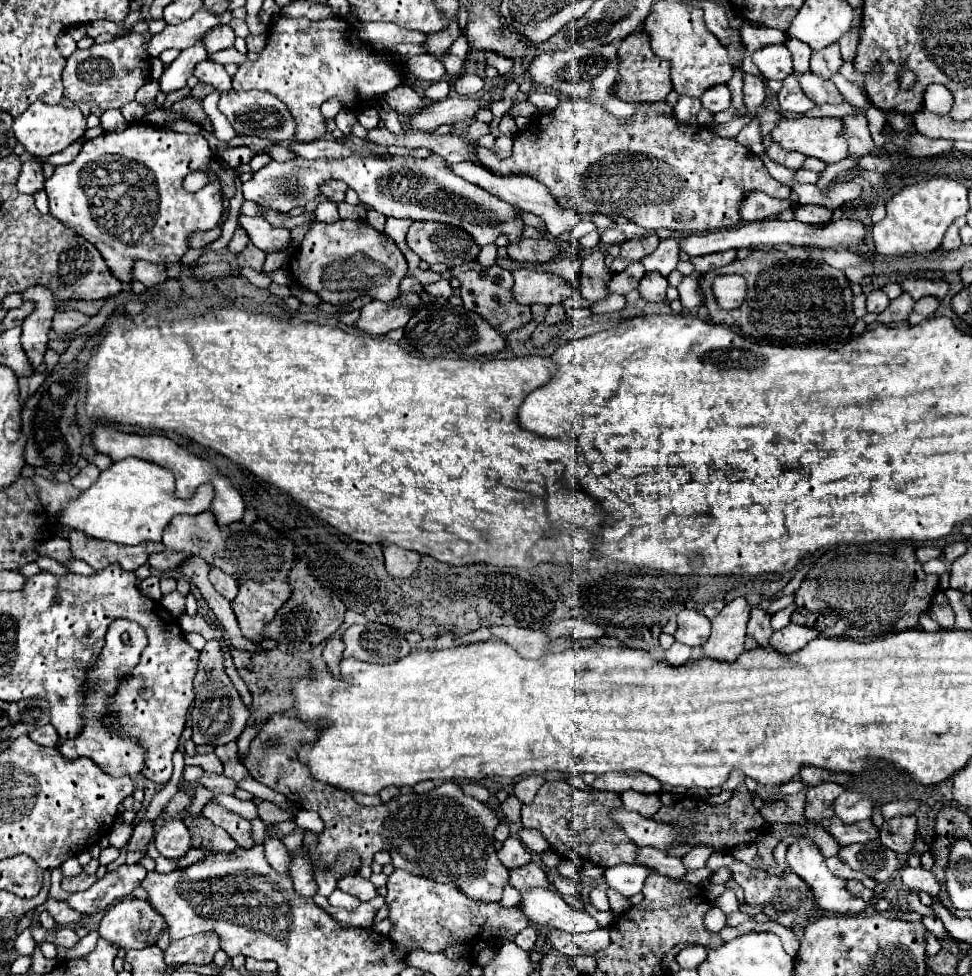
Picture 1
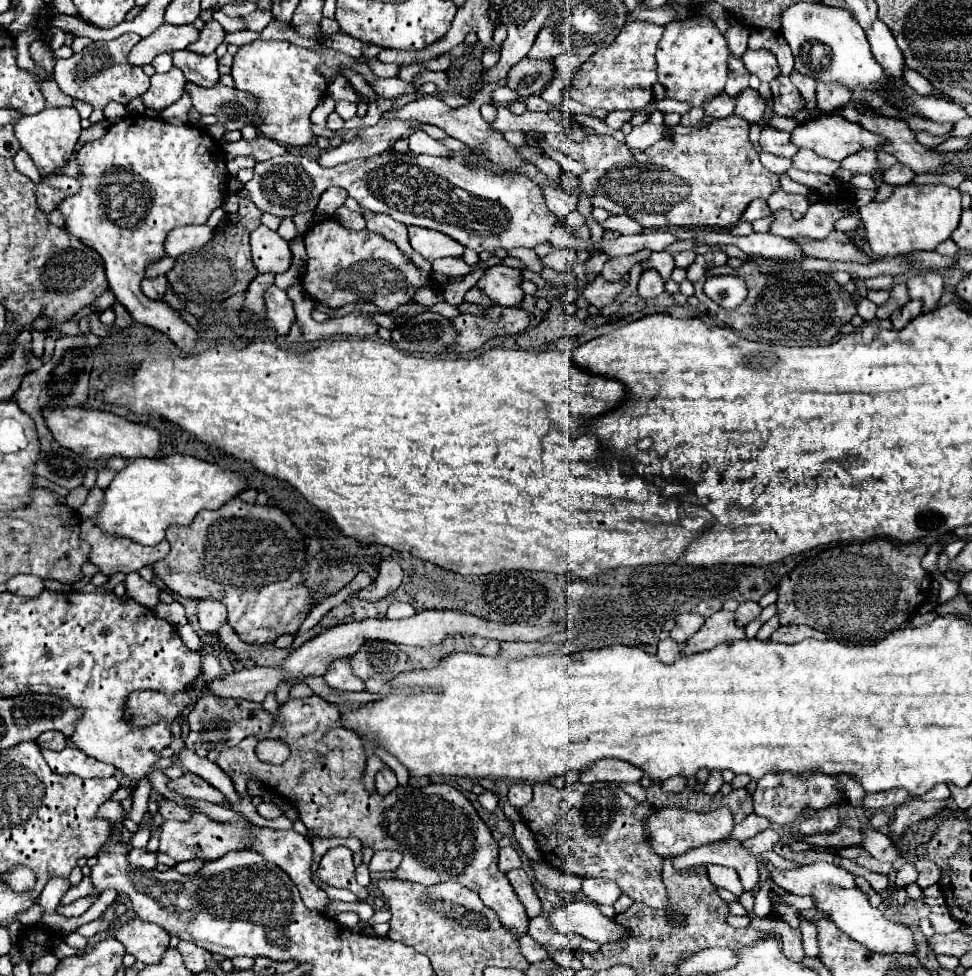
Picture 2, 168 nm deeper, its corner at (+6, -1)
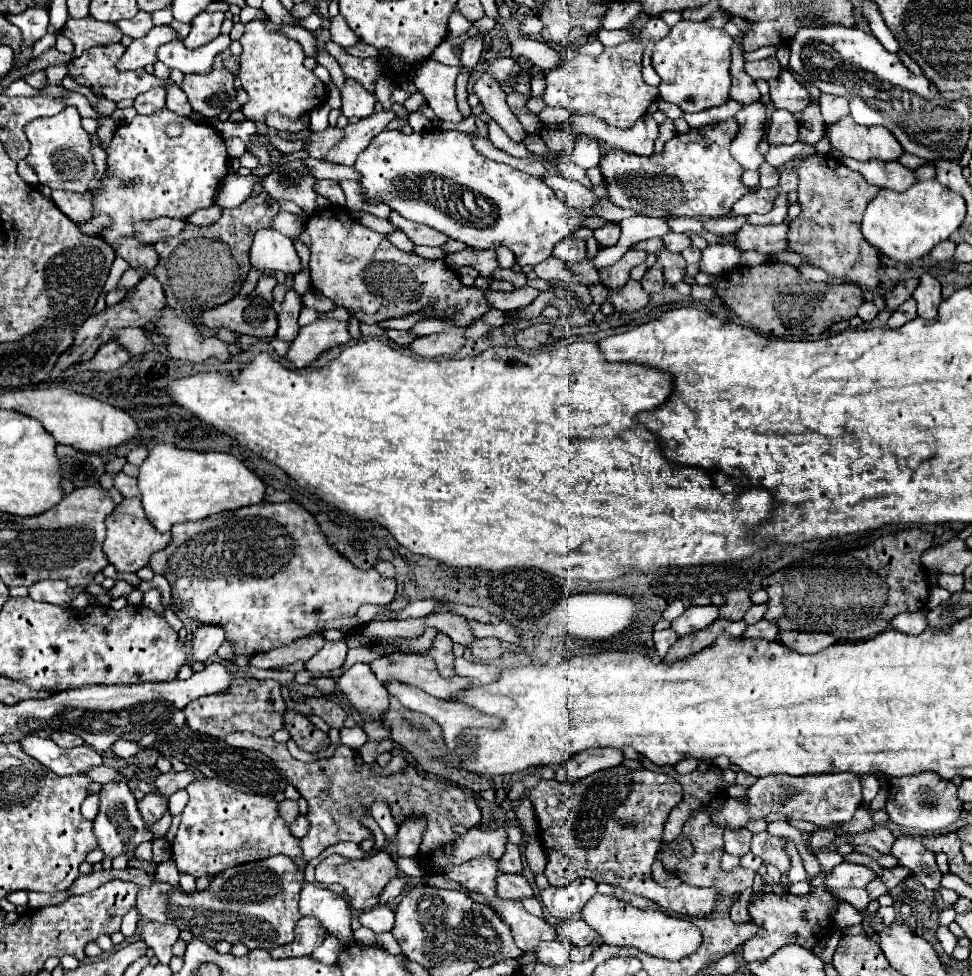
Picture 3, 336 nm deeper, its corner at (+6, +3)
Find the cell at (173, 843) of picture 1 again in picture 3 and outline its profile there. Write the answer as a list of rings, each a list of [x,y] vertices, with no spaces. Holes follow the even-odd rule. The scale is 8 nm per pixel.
[[[201,780],[187,786],[189,802],[181,812],[181,824],[173,840],[173,858],[179,872],[191,876],[215,876],[225,868],[261,860],[275,854],[301,856],[299,840],[291,836],[289,824],[277,814],[277,802],[267,796],[245,794],[221,784],[221,780]]]

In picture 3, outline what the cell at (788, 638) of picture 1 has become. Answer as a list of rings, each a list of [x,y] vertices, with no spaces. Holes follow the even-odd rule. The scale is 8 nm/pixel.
[[[779,632],[777,640],[793,650],[797,650],[799,654],[815,654],[825,650],[827,646],[835,644],[835,638],[829,634],[817,634],[817,632]]]

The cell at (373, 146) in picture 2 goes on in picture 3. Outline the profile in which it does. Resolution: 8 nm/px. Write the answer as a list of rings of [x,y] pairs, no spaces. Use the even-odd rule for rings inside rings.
[[[327,128],[321,134],[311,132],[309,134],[309,156],[311,158],[325,158],[325,152],[329,152],[329,148],[335,148],[335,144],[339,144],[339,140],[343,138],[343,128]]]

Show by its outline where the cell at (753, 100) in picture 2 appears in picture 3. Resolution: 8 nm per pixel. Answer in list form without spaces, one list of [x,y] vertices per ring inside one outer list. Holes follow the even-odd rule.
[[[757,100],[749,106],[743,106],[735,118],[741,128],[731,144],[731,154],[743,168],[755,170],[765,162],[757,152],[757,144],[763,140],[765,134],[765,122],[767,122],[765,106],[761,100]]]

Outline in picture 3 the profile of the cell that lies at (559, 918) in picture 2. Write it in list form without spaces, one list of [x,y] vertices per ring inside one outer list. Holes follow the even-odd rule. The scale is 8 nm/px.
[[[595,894],[585,904],[585,908],[581,910],[581,920],[587,926],[591,926],[605,944],[633,946],[639,948],[641,952],[647,952],[657,958],[667,958],[667,960],[681,960],[683,956],[695,952],[701,944],[701,932],[691,920],[675,918],[661,910],[639,910],[629,906],[623,900],[603,896],[603,894]]]

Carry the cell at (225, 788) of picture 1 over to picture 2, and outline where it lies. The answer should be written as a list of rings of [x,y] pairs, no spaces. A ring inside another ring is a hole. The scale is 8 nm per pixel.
[[[185,772],[177,780],[169,780],[169,788],[185,798],[197,798],[197,800],[205,800],[205,802],[218,805],[225,801],[225,796],[217,788],[213,788],[203,778],[191,772]]]

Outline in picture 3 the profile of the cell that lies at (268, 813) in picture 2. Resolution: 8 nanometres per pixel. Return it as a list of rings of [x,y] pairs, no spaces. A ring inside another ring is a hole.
[[[283,800],[283,802],[279,802],[279,816],[285,818],[287,822],[293,822],[299,816],[297,802],[295,800]]]

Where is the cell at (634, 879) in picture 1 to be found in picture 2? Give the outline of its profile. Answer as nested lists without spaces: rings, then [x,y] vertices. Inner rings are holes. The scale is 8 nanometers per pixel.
[[[583,880],[581,894],[597,904],[613,904],[621,896],[621,890],[609,880]]]

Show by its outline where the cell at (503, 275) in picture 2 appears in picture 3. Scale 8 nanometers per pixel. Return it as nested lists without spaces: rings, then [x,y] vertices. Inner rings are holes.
[[[467,248],[455,254],[447,254],[445,258],[449,268],[461,268],[461,266],[473,266],[481,276],[485,278],[493,278],[493,272],[499,268],[495,252],[493,250],[475,250],[475,248]]]

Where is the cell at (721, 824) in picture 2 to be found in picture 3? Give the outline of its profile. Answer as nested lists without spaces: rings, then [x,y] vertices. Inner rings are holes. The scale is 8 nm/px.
[[[851,772],[841,774],[805,774],[805,776],[789,776],[789,774],[769,774],[759,778],[747,792],[749,804],[743,806],[737,798],[725,798],[719,810],[711,810],[711,824],[727,828],[743,828],[749,820],[765,818],[771,812],[781,812],[789,820],[807,820],[819,828],[827,828],[833,824],[849,822],[861,806],[861,784],[859,776]]]

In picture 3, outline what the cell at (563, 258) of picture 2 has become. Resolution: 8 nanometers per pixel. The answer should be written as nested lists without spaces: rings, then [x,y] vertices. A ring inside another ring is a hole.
[[[575,234],[561,240],[555,250],[553,250],[553,256],[557,256],[559,260],[563,260],[565,264],[569,262],[581,262],[587,258],[587,246],[585,246],[585,240],[579,240]]]

